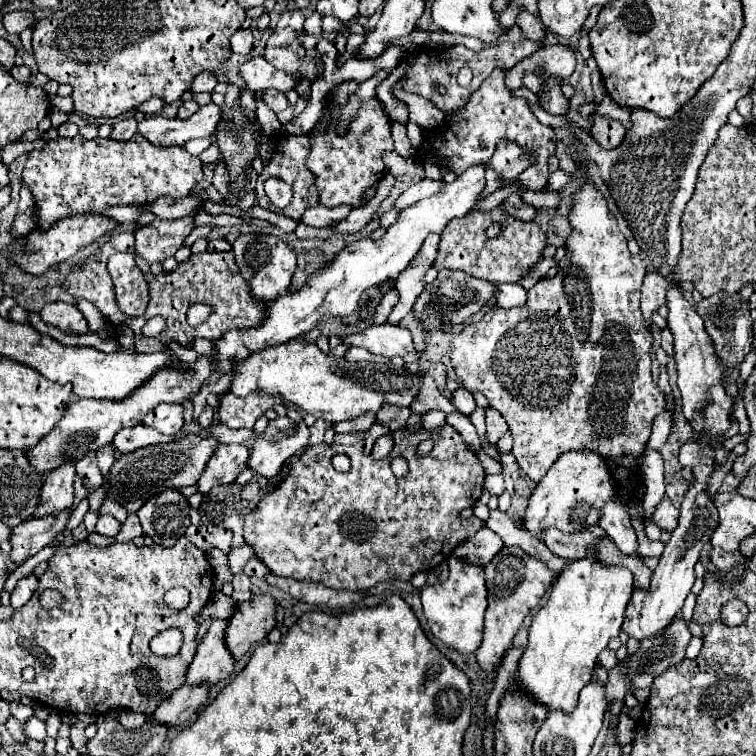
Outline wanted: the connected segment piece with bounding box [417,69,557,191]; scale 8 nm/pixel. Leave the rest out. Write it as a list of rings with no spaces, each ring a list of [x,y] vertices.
[[[495,69],[483,83],[481,87],[471,95],[469,103],[447,115],[447,125],[443,131],[435,131],[429,133],[425,131],[425,139],[423,145],[417,153],[417,157],[421,161],[433,161],[433,163],[441,163],[447,165],[449,169],[453,169],[457,175],[463,173],[467,167],[477,165],[477,163],[485,163],[491,159],[495,145],[499,139],[513,139],[517,141],[525,151],[533,151],[537,155],[537,161],[533,167],[529,167],[525,173],[521,173],[517,177],[519,183],[527,185],[527,189],[533,191],[541,191],[547,183],[549,171],[547,171],[547,159],[555,153],[555,145],[557,145],[557,137],[555,131],[551,127],[545,127],[537,121],[537,117],[533,115],[529,101],[525,99],[515,99],[511,95],[511,91],[505,87],[503,83],[505,71],[503,69]]]

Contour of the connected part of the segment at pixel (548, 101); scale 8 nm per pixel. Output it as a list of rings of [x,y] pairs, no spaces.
[[[545,77],[545,83],[547,83],[547,87],[543,89],[543,97],[541,97],[541,107],[545,109],[545,111],[549,111],[549,113],[567,113],[569,111],[569,99],[567,97],[563,97],[563,93],[561,93],[561,89],[559,89],[559,85],[561,85],[561,81],[559,79],[549,79],[549,77]]]

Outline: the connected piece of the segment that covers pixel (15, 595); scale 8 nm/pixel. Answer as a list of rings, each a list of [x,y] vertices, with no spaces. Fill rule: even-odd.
[[[29,575],[29,577],[21,579],[21,581],[17,583],[15,591],[11,593],[11,607],[13,607],[13,609],[23,607],[23,605],[25,605],[25,603],[31,599],[31,595],[33,595],[35,587],[37,587],[37,577]]]

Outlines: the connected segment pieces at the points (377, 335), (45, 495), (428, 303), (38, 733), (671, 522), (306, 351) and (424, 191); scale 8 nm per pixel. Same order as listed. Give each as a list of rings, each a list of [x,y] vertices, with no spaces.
[[[379,325],[379,327],[371,327],[367,331],[361,333],[345,333],[339,335],[343,345],[357,345],[367,349],[369,353],[375,355],[383,355],[387,359],[391,357],[403,357],[407,353],[415,353],[415,345],[413,345],[413,335],[409,329],[405,327],[397,327],[397,325]]]
[[[75,463],[61,465],[61,469],[53,469],[53,473],[45,475],[45,485],[41,489],[41,503],[33,517],[43,517],[51,513],[59,513],[73,505],[73,479],[75,479]]]
[[[439,271],[437,279],[425,287],[425,291],[417,297],[411,313],[427,333],[443,331],[449,333],[455,325],[471,325],[469,317],[489,307],[489,303],[497,297],[497,287],[489,281],[473,279],[463,271]]]
[[[31,715],[31,717],[29,717],[27,721],[23,721],[21,725],[23,725],[25,733],[27,733],[31,739],[45,741],[45,737],[47,737],[47,733],[45,733],[45,721],[41,721],[41,719],[37,719],[35,715]]]
[[[663,497],[657,509],[653,511],[653,523],[657,523],[661,529],[673,531],[677,527],[677,519],[679,519],[679,509],[671,503],[669,497]]]
[[[301,337],[287,341],[279,347],[267,347],[253,353],[245,363],[233,369],[233,383],[229,393],[245,397],[253,391],[279,393],[285,401],[297,405],[305,413],[321,417],[329,423],[357,419],[363,413],[377,413],[383,405],[409,407],[423,385],[419,375],[407,373],[387,363],[357,363],[335,359],[323,353],[317,345],[305,343]]]
[[[421,179],[419,183],[415,183],[415,185],[411,185],[397,201],[395,201],[395,209],[405,209],[405,207],[409,207],[409,205],[413,205],[413,203],[417,203],[419,199],[425,199],[425,197],[429,197],[429,195],[433,195],[433,193],[437,193],[437,189],[443,185],[443,181],[433,181],[433,179]]]

